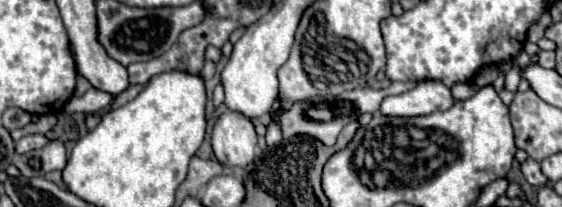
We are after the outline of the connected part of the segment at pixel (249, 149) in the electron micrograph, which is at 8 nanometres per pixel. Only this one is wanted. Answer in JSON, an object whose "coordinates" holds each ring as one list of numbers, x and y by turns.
{"coordinates":[[234,111,222,113,212,131,212,147,222,165,246,167,256,151,254,125]]}

